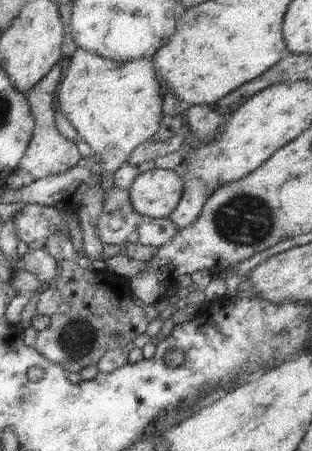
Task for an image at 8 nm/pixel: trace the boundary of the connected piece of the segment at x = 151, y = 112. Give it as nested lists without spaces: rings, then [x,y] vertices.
[[[83,47],[73,53],[68,72],[61,81],[58,106],[91,144],[94,154],[102,158],[105,166],[102,186],[112,186],[115,172],[129,161],[131,152],[157,134],[163,120],[159,82],[154,59],[115,62]]]

